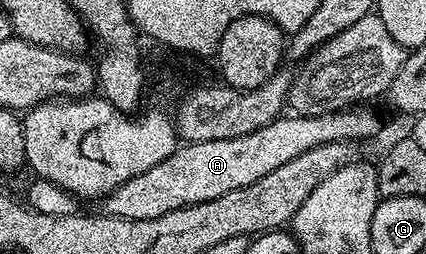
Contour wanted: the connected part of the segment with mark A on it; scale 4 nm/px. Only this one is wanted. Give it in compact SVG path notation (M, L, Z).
M351 107L341 109L339 113L325 113L315 117L283 115L277 121L268 123L268 127L260 127L260 131L252 131L252 135L240 135L236 139L216 139L212 143L186 143L172 155L168 155L168 159L156 163L156 167L148 167L144 175L136 175L136 179L120 183L120 187L116 187L104 198L104 213L105 216L120 219L156 219L180 207L208 203L208 199L220 199L220 195L228 195L228 191L236 191L236 187L248 187L248 183L264 179L264 175L276 171L276 167L284 167L288 159L296 159L296 155L304 155L304 151L312 151L314 147L337 141L357 143L372 136L377 129L378 117L370 107Z

